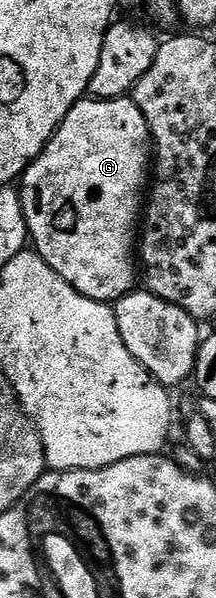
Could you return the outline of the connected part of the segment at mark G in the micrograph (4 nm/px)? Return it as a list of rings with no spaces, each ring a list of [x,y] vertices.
[[[84,98],[65,114],[45,150],[23,173],[21,197],[30,243],[34,251],[85,298],[111,304],[129,295],[136,287],[137,229],[145,208],[145,189],[152,164],[151,131],[134,99]]]

